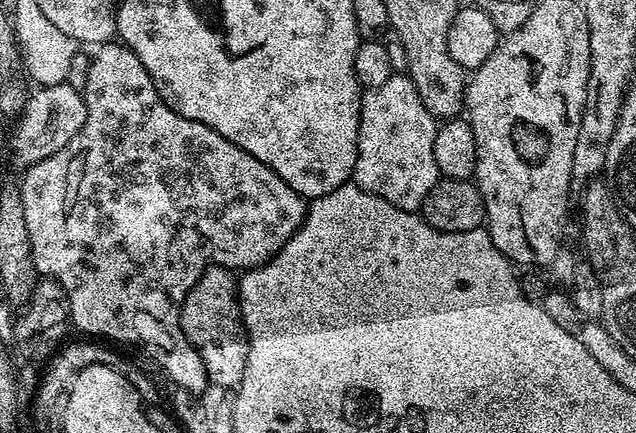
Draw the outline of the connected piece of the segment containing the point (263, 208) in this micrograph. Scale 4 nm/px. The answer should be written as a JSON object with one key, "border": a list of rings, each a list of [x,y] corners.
{"border":[[[109,43],[99,46],[91,54],[89,71],[92,76],[89,76],[88,85],[83,90],[84,101],[88,105],[88,118],[82,131],[78,131],[78,135],[74,135],[74,139],[70,139],[62,151],[54,151],[54,155],[41,161],[32,161],[24,173],[24,181],[19,182],[22,207],[26,211],[26,227],[30,230],[30,243],[34,251],[34,267],[41,278],[57,281],[64,288],[71,324],[89,333],[84,335],[92,339],[107,339],[109,342],[129,341],[132,345],[153,345],[160,349],[160,365],[165,375],[173,381],[171,384],[177,389],[187,389],[193,395],[200,395],[204,388],[209,388],[210,382],[198,351],[182,331],[180,308],[186,295],[207,269],[219,267],[229,271],[247,271],[268,262],[299,231],[306,212],[305,198],[294,192],[277,173],[270,171],[266,163],[254,159],[254,155],[242,151],[242,147],[230,143],[230,139],[218,135],[218,131],[174,112],[160,98],[146,67],[138,63],[138,55],[134,55],[134,51],[130,51],[127,45]]]}

